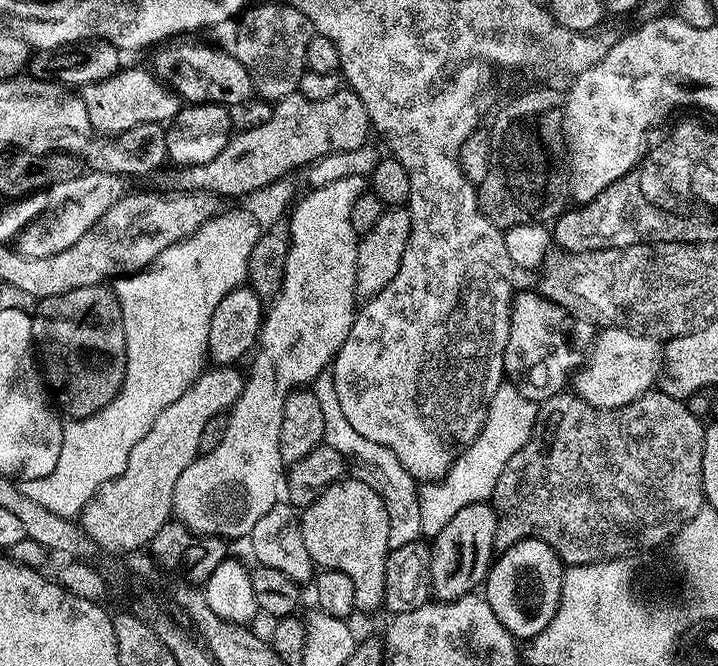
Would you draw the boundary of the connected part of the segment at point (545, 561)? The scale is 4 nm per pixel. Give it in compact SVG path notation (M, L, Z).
M519 540L493 559L488 579L482 585L482 595L508 633L527 642L550 626L550 618L554 618L560 605L564 569L559 554L546 542Z

